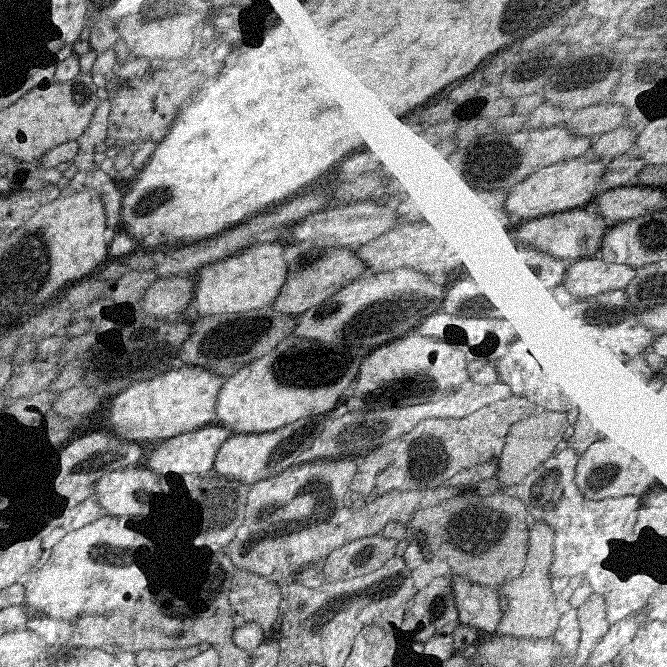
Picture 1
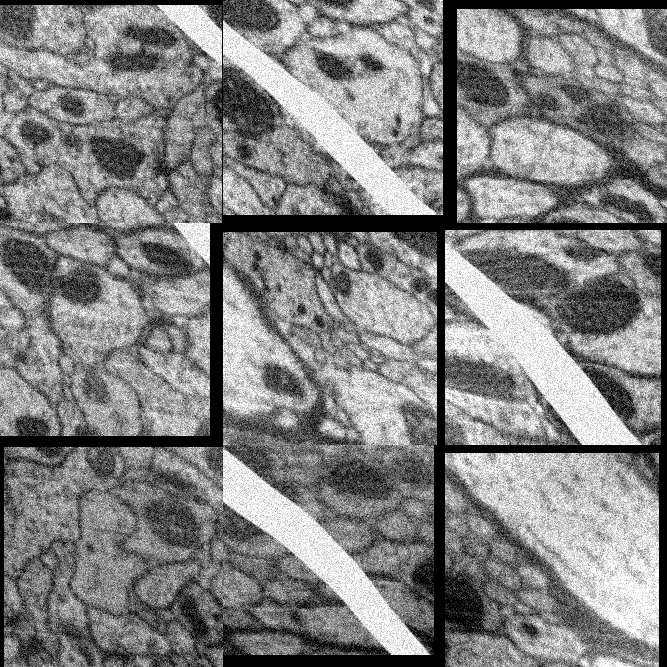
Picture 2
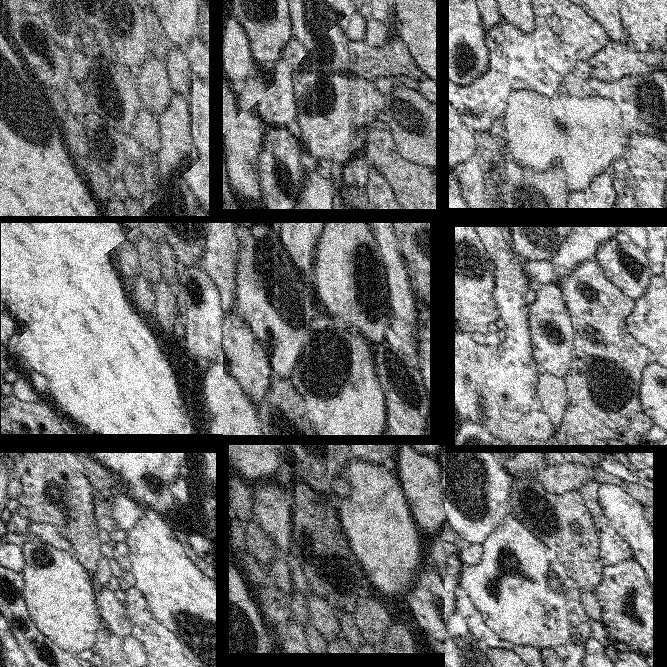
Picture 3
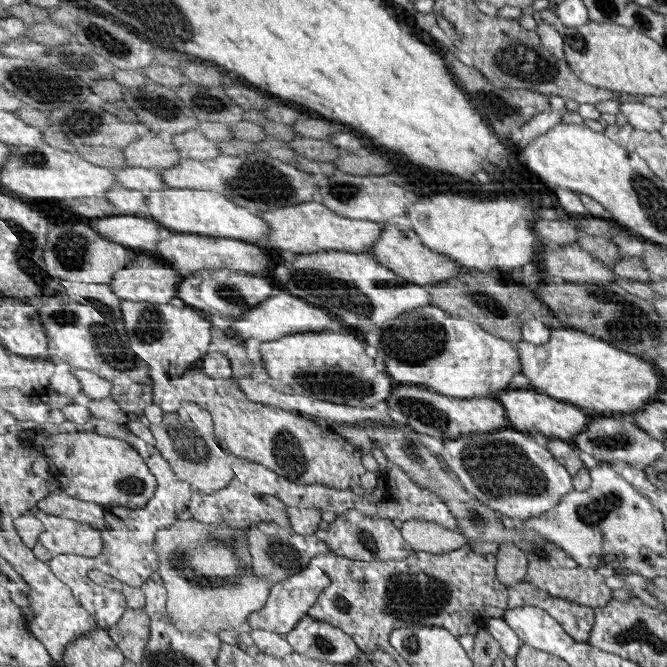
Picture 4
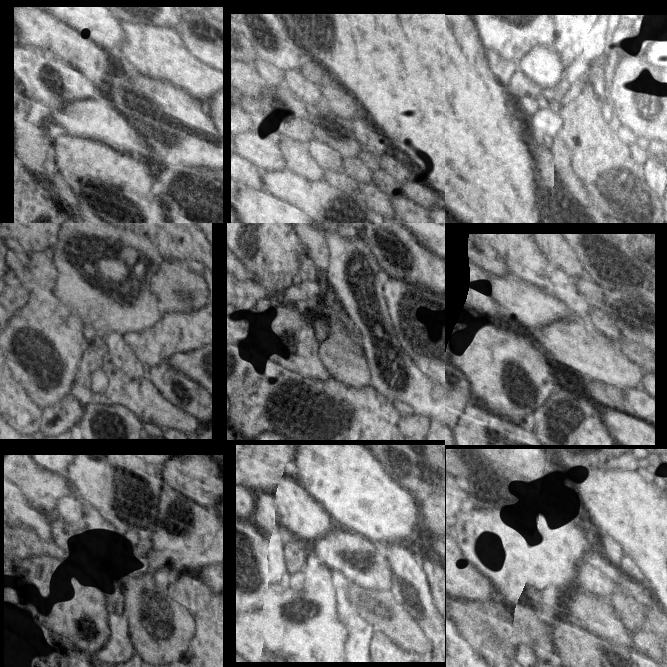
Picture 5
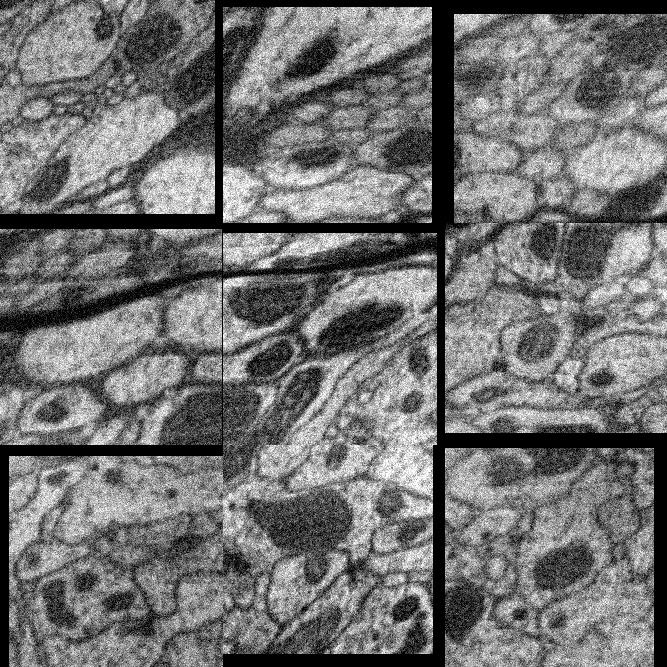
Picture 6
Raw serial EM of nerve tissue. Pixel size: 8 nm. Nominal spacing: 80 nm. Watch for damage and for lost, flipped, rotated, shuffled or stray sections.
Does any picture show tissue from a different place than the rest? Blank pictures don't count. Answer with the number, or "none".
none

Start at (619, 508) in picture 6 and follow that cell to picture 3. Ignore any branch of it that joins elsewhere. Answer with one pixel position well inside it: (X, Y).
(617, 61)

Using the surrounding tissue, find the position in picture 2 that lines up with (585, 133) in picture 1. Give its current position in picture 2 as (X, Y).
(308, 578)

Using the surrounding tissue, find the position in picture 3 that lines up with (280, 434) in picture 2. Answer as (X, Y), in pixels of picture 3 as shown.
(206, 496)

